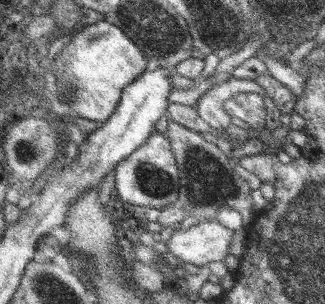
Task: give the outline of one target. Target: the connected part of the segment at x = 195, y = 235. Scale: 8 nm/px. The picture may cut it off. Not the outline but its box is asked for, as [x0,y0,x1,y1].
[166,220,233,268]

